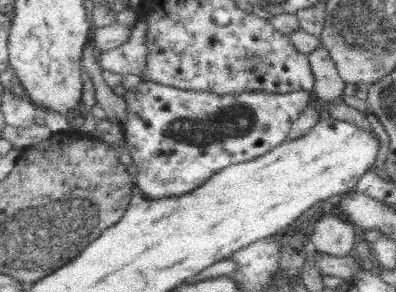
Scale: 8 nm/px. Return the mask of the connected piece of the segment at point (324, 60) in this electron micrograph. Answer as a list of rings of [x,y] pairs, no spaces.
[[[321,46],[309,55],[315,73],[314,98],[322,104],[342,100],[346,81],[340,76],[330,51]]]

